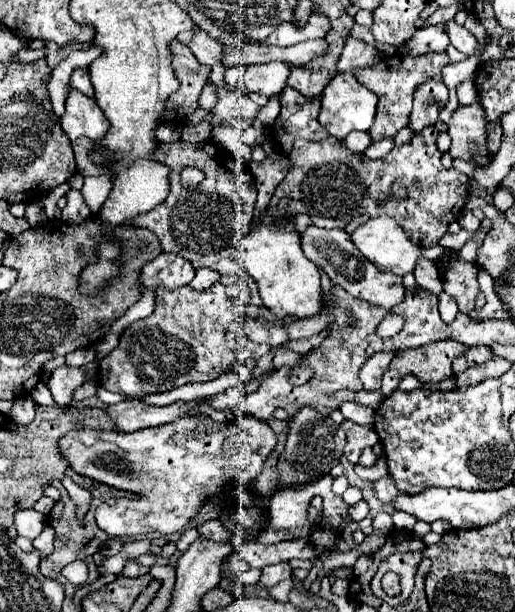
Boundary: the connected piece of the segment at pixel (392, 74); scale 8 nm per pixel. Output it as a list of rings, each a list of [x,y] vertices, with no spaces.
[[[427,52],[427,56],[391,56],[383,58],[377,66],[367,68],[367,70],[357,70],[355,76],[359,82],[365,86],[371,84],[371,90],[379,96],[377,104],[377,116],[375,124],[369,130],[371,140],[383,140],[383,138],[393,138],[401,128],[409,124],[409,114],[413,106],[413,92],[421,82],[439,77],[442,81],[443,66],[449,64],[449,58],[445,52]]]

